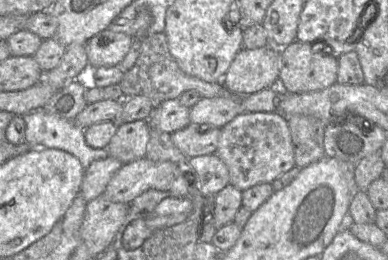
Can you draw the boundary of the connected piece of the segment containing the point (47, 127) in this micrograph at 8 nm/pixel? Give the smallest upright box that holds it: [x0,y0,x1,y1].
[22,111,108,170]

